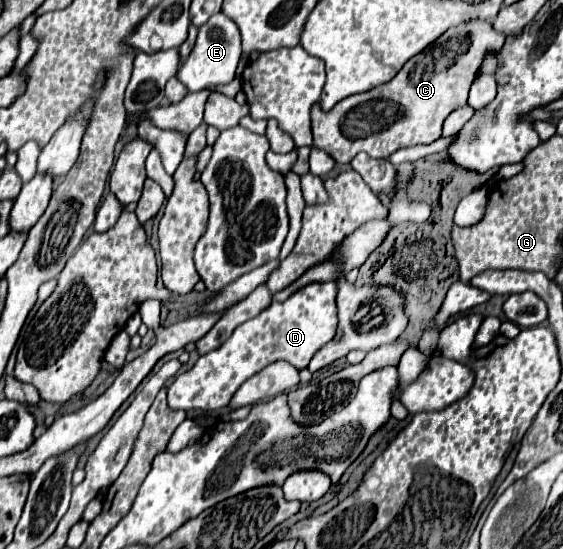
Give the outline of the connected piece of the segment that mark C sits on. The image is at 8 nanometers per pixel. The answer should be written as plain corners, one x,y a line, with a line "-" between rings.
469,20
469,24
461,24
457,28
449,28
445,36
439,36
421,56
413,56
405,68
387,84
381,84
365,94
355,94
341,100
329,112
323,112
319,106
311,110
311,124
313,124
313,144
325,150
335,162
349,164
359,152
367,152
371,158
387,158
399,148
415,146
415,144
431,144
441,136
441,128
445,118
467,104
469,88
479,74
479,68
485,60
487,50
501,50
505,42
505,34
497,32
491,22
485,20

